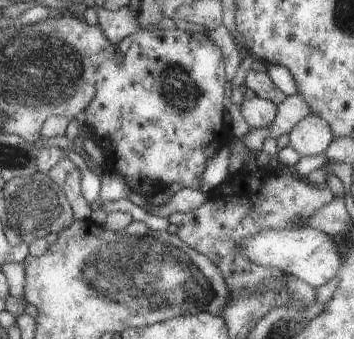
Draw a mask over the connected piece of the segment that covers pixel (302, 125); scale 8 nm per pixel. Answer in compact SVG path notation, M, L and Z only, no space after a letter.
M316 114L298 121L289 135L289 146L301 156L324 153L334 139L332 127Z

